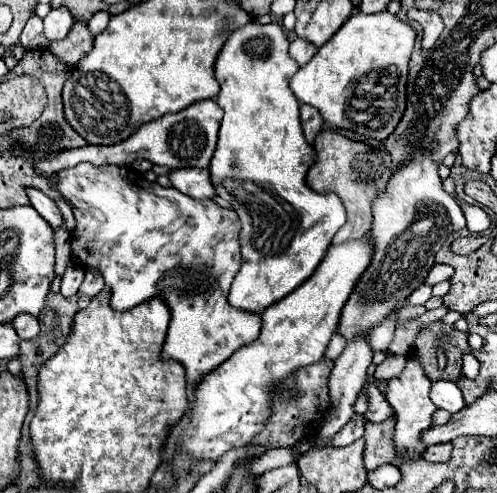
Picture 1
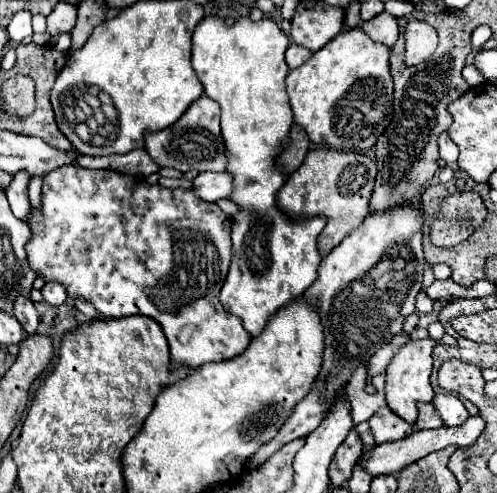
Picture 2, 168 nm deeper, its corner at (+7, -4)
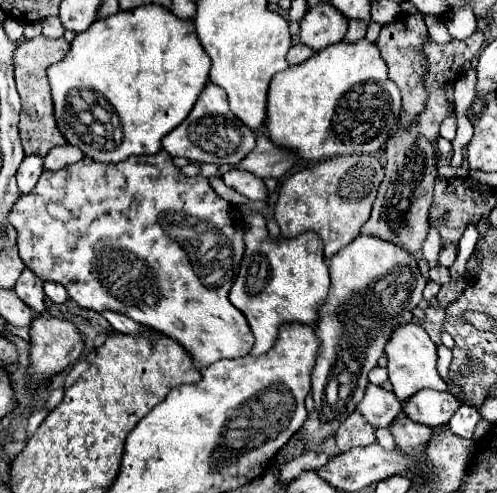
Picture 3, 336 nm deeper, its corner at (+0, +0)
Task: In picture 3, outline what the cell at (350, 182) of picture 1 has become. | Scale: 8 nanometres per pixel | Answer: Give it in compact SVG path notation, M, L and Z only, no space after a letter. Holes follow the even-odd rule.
M371 154L329 158L295 172L281 184L279 198L273 208L281 234L293 238L313 230L323 238L325 258L331 258L343 246L353 242L361 226L367 222L381 180L383 168Z

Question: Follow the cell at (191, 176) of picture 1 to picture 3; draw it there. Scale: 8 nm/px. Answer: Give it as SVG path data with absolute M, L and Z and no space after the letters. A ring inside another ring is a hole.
M231 168L221 178L223 178L225 186L237 190L239 194L247 196L249 200L267 200L267 190L265 190L263 180L259 180L257 176L251 176L249 172Z

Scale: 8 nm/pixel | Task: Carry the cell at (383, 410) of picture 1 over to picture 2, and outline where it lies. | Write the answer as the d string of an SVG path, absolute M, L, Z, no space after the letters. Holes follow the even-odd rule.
M382 408L370 418L370 428L372 428L372 434L376 436L376 442L384 444L384 442L402 440L404 436L410 436L414 430L414 424L400 420L390 408Z

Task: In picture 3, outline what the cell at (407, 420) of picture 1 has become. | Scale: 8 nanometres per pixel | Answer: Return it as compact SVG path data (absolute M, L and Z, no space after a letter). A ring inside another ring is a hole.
M409 322L409 324L397 328L385 346L385 354L389 358L389 364L387 364L389 380L393 384L393 392L395 392L397 400L401 404L403 404L403 400L407 400L407 396L413 396L415 392L419 392L423 388L433 388L439 392L448 390L447 384L443 382L443 378L437 372L437 346L427 336L427 332L423 330L421 324Z

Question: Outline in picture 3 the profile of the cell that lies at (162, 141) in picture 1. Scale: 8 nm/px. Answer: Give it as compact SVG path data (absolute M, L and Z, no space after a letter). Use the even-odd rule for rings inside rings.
M207 82L205 90L197 98L191 114L163 138L163 150L169 152L173 158L179 156L215 166L239 164L239 160L243 160L243 156L247 156L247 152L251 152L253 148L255 148L255 134L229 112L227 94L223 92L223 88L211 82Z

